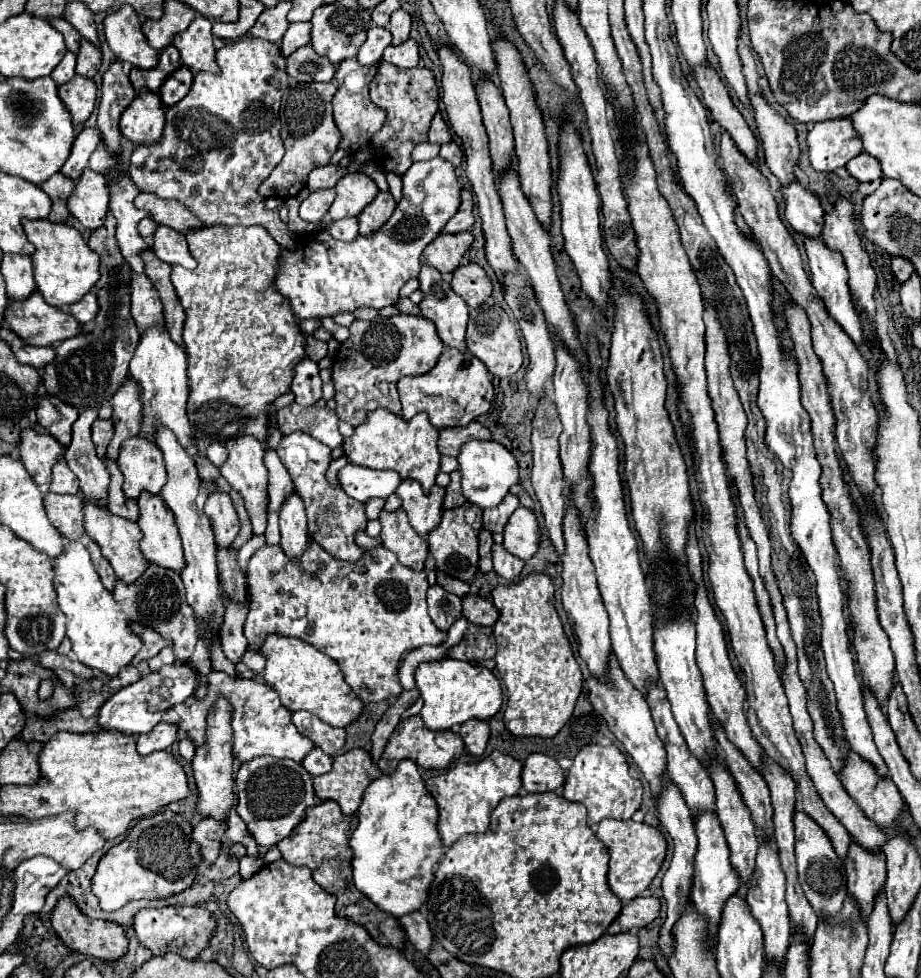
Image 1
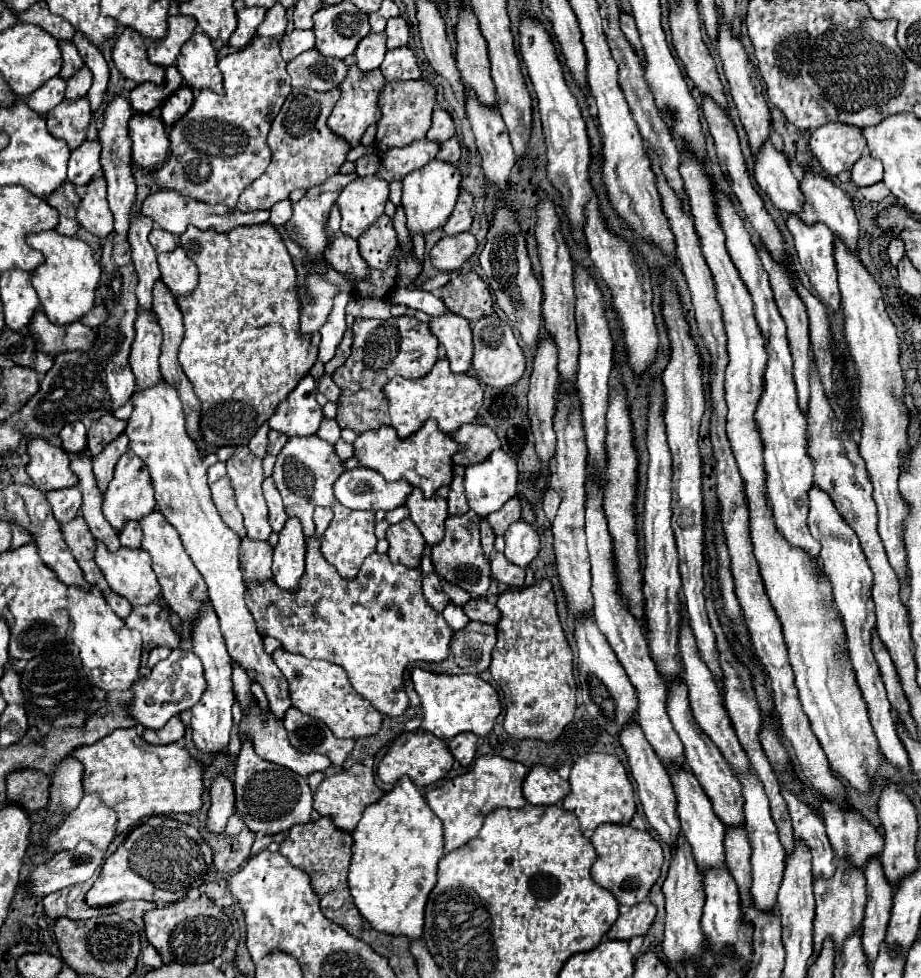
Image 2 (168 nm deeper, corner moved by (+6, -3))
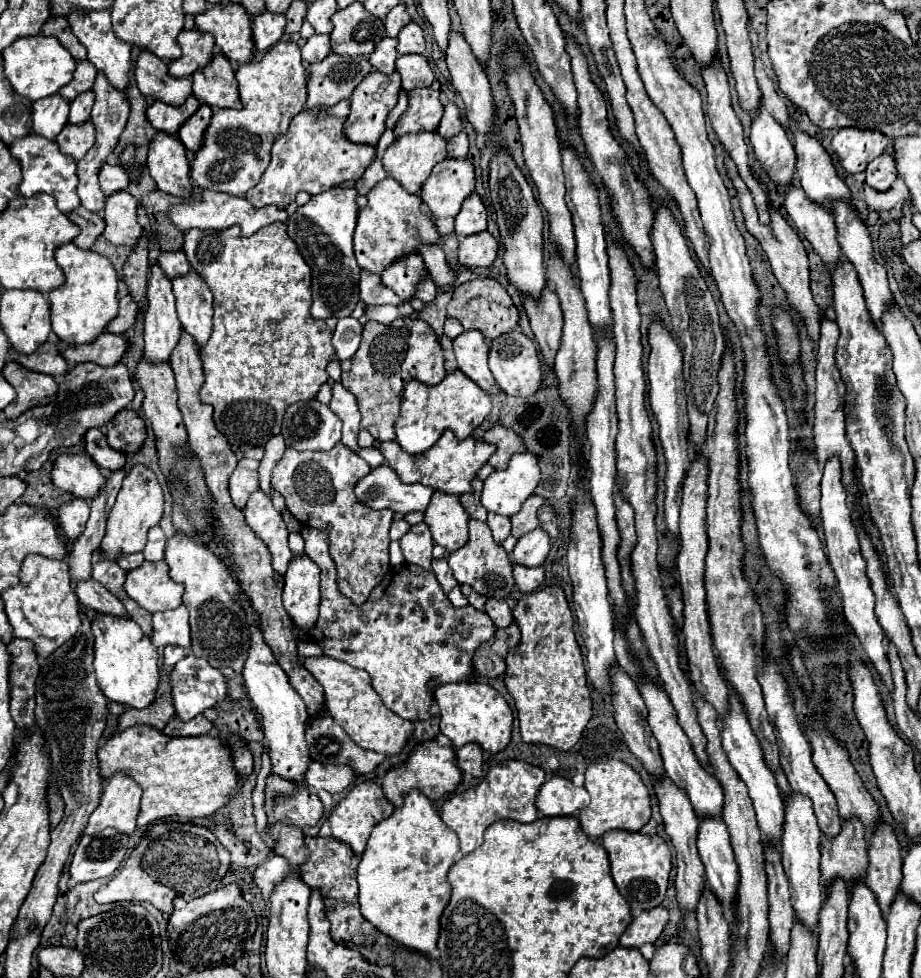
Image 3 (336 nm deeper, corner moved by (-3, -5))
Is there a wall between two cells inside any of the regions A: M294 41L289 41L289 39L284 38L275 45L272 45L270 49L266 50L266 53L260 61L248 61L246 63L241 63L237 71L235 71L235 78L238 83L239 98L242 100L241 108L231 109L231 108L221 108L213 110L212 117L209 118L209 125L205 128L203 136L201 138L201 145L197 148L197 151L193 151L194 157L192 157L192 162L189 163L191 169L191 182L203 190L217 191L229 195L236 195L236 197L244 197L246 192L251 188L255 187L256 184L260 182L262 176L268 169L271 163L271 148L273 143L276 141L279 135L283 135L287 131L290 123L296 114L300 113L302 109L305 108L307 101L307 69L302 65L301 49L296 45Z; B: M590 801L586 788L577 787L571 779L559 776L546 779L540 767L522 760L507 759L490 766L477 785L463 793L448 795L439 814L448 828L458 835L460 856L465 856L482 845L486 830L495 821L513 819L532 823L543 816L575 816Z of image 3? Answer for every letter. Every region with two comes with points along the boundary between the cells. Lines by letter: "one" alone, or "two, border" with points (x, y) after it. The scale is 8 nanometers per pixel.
A: one
B: two, border (546, 779), (537, 788), (534, 800), (540, 816)

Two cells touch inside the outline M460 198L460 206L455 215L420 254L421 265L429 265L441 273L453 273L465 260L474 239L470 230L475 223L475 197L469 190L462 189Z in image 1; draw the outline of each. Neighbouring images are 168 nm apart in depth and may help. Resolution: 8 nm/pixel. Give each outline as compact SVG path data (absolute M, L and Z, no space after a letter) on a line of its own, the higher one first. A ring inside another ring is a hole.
M462 189L460 193L460 206L455 215L445 224L443 231L448 234L459 234L472 230L475 217L473 217L474 195L469 190Z
M441 231L420 254L420 264L429 265L441 273L453 273L463 263L474 239L470 231L448 234Z

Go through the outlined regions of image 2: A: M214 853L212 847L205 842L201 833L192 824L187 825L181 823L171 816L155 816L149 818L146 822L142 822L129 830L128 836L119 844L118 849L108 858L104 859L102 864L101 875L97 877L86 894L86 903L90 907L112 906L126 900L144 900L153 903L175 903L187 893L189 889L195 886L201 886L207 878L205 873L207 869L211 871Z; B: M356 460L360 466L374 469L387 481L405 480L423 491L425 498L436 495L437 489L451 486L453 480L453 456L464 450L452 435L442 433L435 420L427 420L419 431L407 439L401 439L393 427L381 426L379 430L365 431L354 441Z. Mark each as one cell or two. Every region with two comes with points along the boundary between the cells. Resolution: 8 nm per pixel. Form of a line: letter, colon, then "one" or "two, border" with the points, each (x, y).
A: one
B: one

